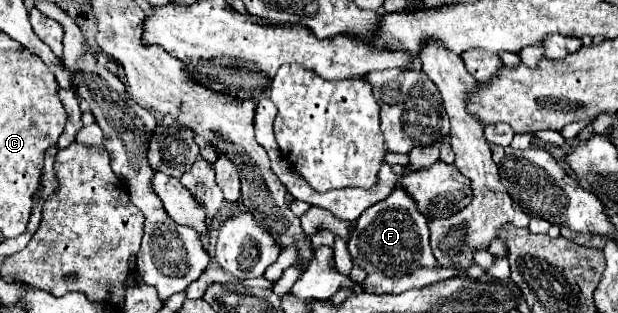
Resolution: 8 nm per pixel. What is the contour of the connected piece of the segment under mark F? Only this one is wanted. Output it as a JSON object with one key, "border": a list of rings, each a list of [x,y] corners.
{"border":[[[394,189],[384,201],[368,207],[358,217],[348,251],[352,255],[352,261],[366,273],[382,271],[388,277],[400,277],[420,267],[436,267],[428,237],[428,219],[416,211],[416,205],[412,205],[412,197],[408,197],[404,189]]]}

